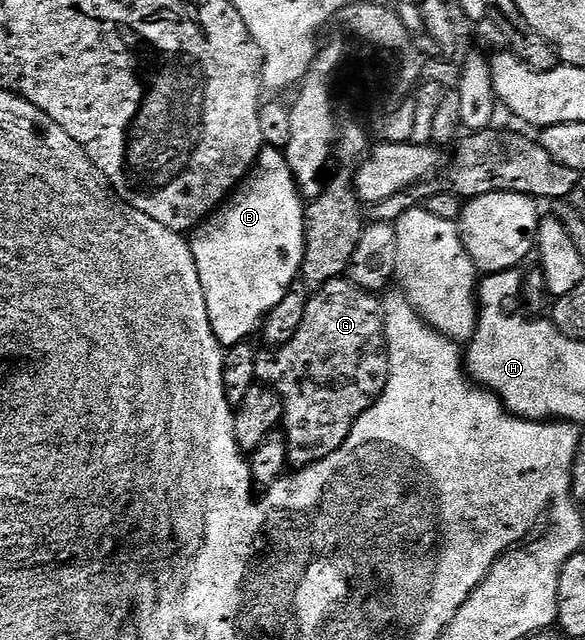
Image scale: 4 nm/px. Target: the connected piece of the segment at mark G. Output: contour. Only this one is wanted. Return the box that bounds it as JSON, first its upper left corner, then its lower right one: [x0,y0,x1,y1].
[255,277,389,469]

